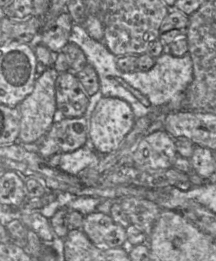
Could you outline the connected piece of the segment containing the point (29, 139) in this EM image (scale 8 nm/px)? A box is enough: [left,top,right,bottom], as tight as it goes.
[18,67,58,144]

